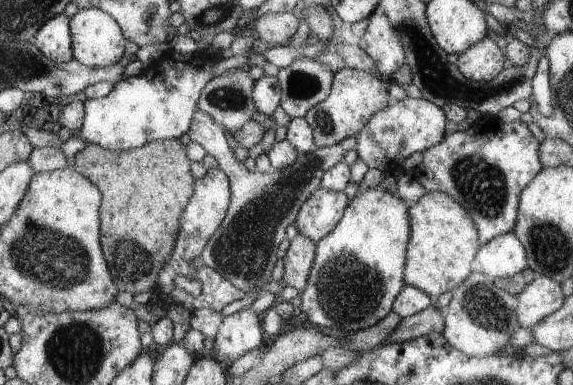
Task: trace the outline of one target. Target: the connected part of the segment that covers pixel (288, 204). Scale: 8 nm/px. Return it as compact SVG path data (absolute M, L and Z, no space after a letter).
M197 109L193 115L191 126L188 130L191 141L198 142L210 154L216 158L218 167L229 177L231 189L230 203L226 212L226 217L207 241L201 256L195 260L196 267L211 267L223 278L226 278L235 288L242 290L245 294L262 291L260 296L267 292L267 285L272 280L272 270L277 262L277 250L280 242L286 238L286 228L293 223L298 215L300 206L310 197L310 194L320 186L322 176L344 160L346 150L337 143L330 147L316 147L315 150L307 153L298 153L295 162L283 170L273 170L273 172L263 173L259 170L250 171L234 153L233 142L226 130L218 123L217 119L205 114L201 109Z

